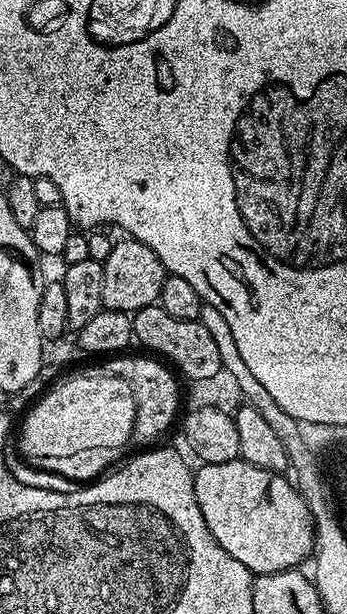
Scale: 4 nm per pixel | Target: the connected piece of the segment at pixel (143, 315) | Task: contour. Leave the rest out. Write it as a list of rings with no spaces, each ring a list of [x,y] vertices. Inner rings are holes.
[[[160,303],[132,313],[131,319],[134,341],[138,345],[141,343],[146,353],[172,365],[182,377],[186,376],[186,381],[205,380],[223,372],[219,349],[215,347],[211,333],[208,332],[207,326],[201,324],[200,319],[173,318],[171,314],[167,314],[167,310],[161,307]]]

